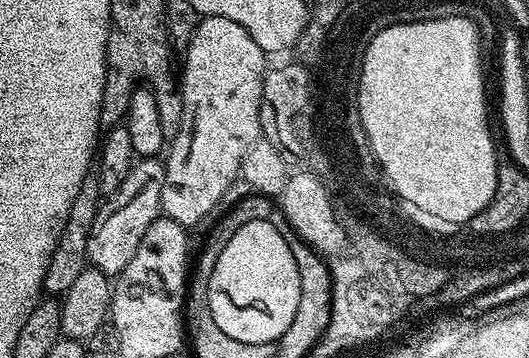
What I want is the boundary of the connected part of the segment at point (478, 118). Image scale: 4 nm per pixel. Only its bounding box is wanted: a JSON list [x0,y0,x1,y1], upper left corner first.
[355,18,498,226]

